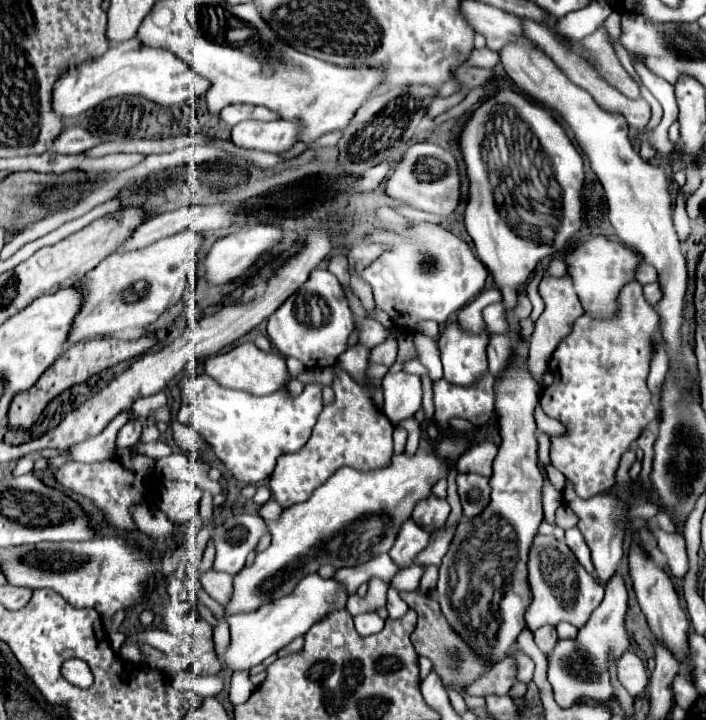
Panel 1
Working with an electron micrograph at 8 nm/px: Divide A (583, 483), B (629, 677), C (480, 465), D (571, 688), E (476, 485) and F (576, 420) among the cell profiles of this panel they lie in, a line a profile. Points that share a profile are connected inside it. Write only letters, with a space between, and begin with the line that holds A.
A F
B
C
D
E

